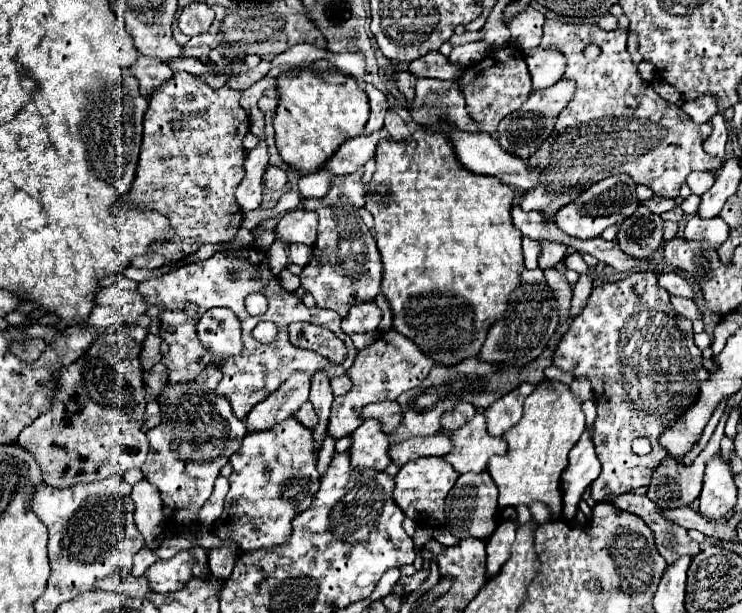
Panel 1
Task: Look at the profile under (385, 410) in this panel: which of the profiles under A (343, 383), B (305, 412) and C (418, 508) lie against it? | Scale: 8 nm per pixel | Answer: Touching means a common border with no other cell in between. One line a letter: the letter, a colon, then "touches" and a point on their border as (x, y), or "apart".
A: apart
B: apart
C: apart

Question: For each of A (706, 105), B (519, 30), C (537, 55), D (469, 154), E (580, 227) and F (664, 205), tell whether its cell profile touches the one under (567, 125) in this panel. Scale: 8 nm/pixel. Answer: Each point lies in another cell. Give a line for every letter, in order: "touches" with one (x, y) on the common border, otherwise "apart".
A: touches (691, 118)
B: touches (542, 32)
C: touches (562, 54)
D: touches (538, 179)
E: touches (593, 184)
F: touches (663, 196)

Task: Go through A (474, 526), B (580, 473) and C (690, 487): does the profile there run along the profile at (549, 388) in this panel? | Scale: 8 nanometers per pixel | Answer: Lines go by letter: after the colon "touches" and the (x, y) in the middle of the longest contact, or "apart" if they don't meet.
A: touches (495, 487)
B: touches (564, 470)
C: apart

